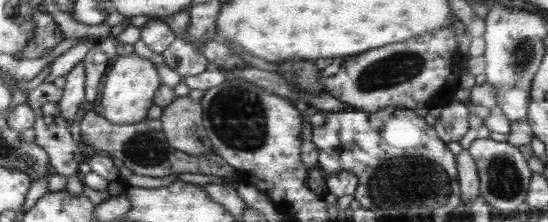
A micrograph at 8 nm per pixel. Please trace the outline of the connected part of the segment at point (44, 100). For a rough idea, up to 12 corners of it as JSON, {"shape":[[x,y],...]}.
{"shape":[[58,82],[42,84],[27,103],[34,142],[52,170],[70,179],[82,162],[62,114]]}

